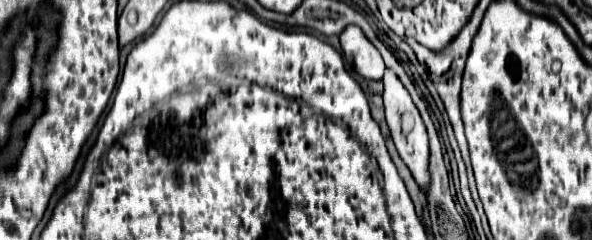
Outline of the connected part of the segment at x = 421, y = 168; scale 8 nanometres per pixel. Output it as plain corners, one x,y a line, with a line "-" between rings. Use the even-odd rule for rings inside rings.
385,69
383,75
383,103
385,103
385,117
387,117
387,125
391,131
391,137
395,141
395,147
401,155
401,159
407,163
407,167
411,169
415,181
419,183
419,187
425,191
429,185
429,171
427,171
427,157
429,157
429,141
427,141
427,131
425,125
421,121
421,115
409,95
409,91
405,89
405,85
399,81
399,77
395,75
393,69

